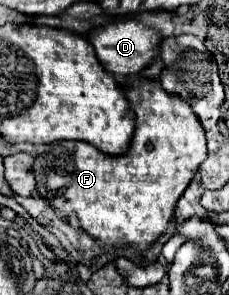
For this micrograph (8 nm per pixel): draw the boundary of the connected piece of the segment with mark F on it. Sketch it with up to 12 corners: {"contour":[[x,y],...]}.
{"contour":[[121,85],[125,155],[55,141],[39,193],[103,245],[145,251],[205,161],[193,109]]}

